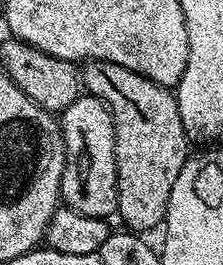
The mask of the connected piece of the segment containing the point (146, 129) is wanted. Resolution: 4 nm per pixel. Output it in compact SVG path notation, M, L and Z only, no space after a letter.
M93 62L81 73L84 91L90 96L99 98L109 105L115 126L115 162L117 163L117 210L116 215L126 229L134 234L149 234L152 228L160 229L165 223L167 202L171 198L171 186L175 186L175 178L179 178L179 170L183 170L186 160L191 155L191 141L183 130L183 122L179 118L177 97L168 88L157 84L151 78L139 74L135 70L127 70L115 62Z

